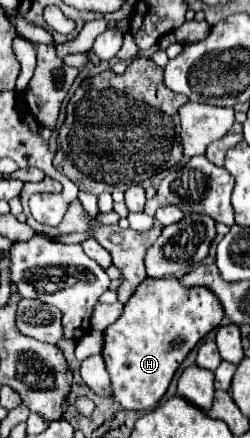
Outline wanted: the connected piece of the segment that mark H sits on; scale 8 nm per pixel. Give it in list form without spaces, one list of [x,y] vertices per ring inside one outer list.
[[[145,278],[124,305],[122,314],[105,330],[103,358],[113,382],[113,400],[125,410],[155,408],[185,356],[225,316],[219,298],[209,288],[185,288],[177,278]]]

